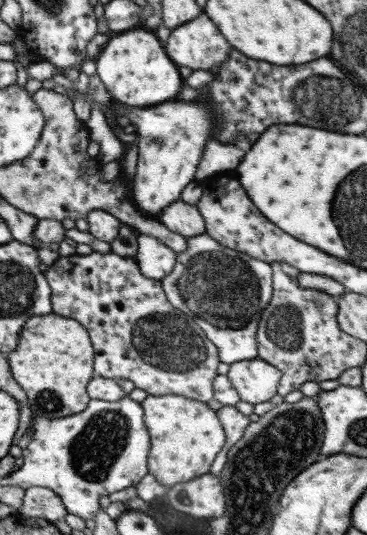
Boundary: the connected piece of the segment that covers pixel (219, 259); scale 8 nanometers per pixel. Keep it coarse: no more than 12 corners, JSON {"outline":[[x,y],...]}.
{"outline":[[206,234],[160,280],[230,365],[258,356],[272,266]]}

